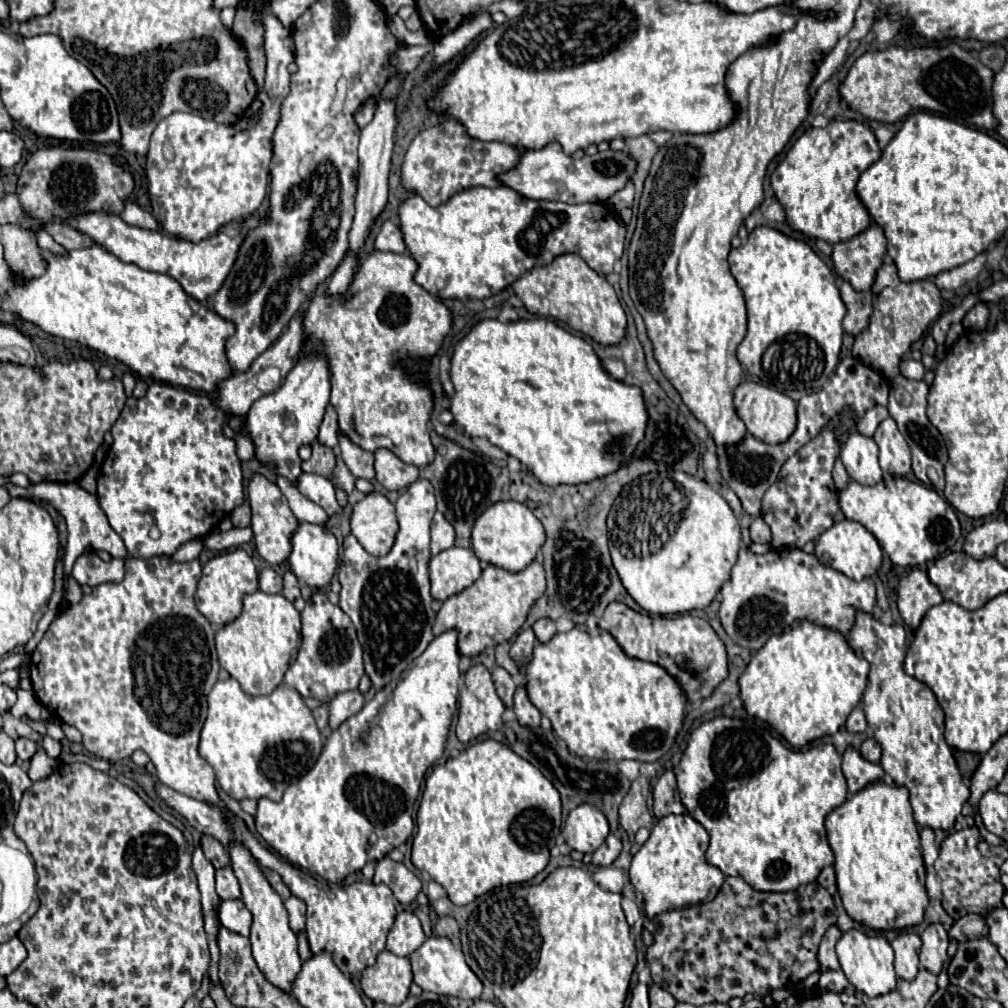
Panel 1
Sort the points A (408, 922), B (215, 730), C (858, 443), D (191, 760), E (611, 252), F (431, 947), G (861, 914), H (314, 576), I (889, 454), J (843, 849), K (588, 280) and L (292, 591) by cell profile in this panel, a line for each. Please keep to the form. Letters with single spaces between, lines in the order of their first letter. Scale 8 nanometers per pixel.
A
B
C
D
E
F
G J
H
I
K
L

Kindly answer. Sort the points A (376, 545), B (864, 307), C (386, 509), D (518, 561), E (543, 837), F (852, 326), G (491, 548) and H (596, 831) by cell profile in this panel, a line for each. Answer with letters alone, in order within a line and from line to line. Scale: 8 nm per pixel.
A C
B F
D G
E
H

